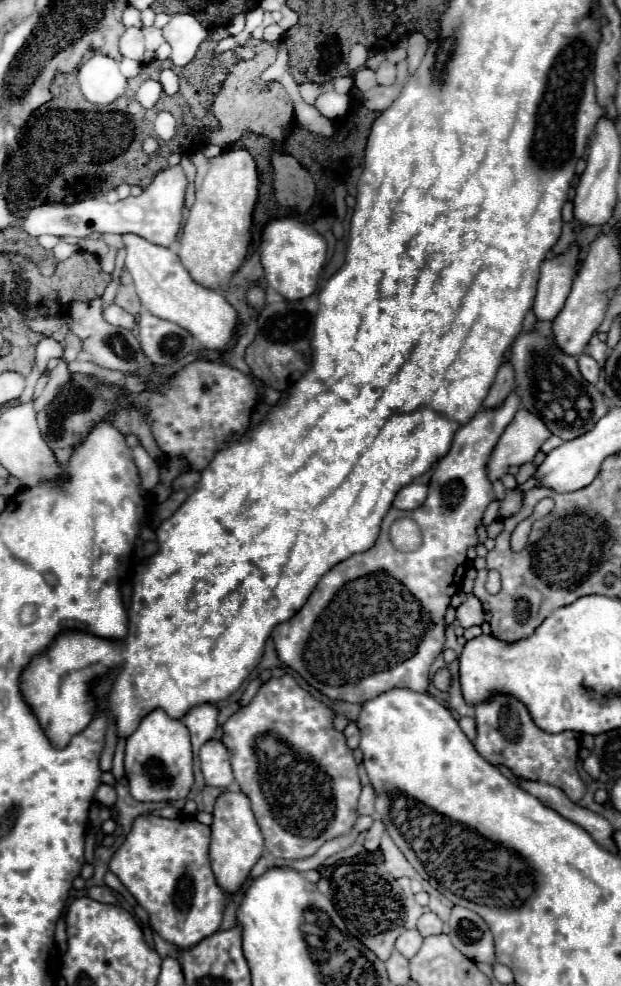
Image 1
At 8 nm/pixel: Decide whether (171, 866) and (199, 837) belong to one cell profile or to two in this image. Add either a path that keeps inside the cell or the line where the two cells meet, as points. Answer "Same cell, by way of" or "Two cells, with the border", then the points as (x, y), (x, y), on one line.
Same cell, by way of (177, 854), (186, 829)

